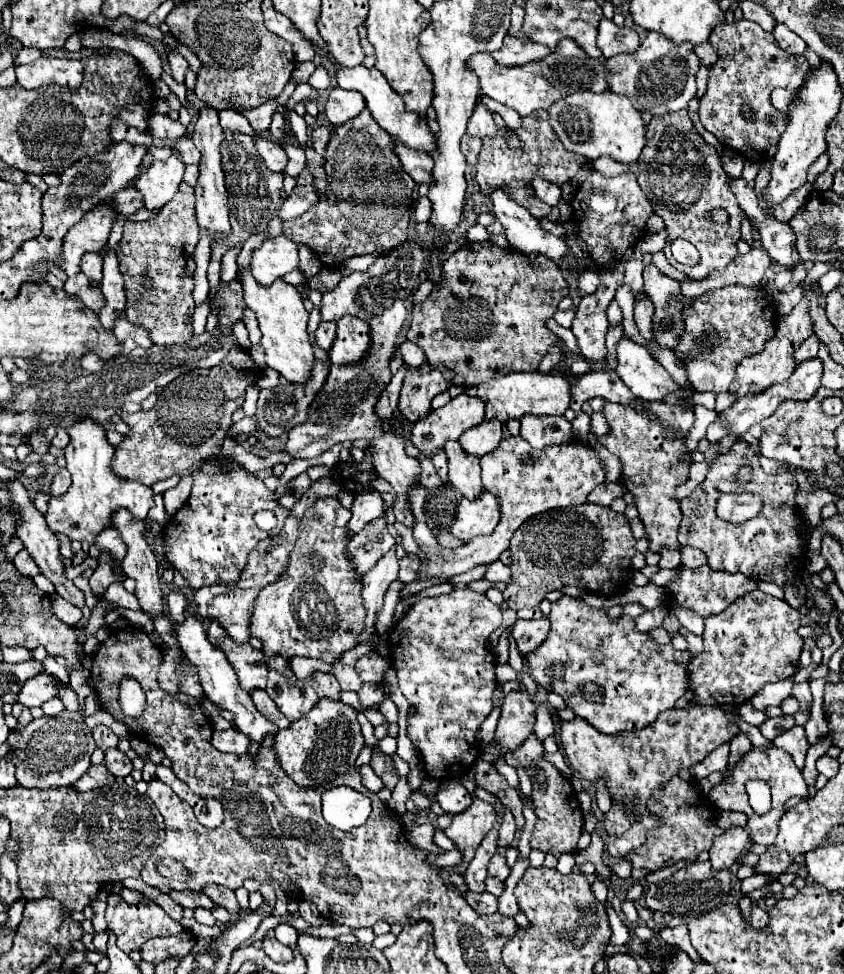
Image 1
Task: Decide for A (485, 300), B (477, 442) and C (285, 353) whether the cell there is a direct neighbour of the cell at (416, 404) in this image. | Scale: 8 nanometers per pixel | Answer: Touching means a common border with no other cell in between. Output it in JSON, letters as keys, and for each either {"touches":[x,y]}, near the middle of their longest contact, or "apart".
{"A":{"touches":[442,375]},"B":"apart","C":"apart"}

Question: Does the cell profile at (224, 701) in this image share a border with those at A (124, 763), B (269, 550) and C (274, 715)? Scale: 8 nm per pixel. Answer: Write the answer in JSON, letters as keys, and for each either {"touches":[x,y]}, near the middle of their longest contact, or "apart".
{"A":"apart","B":{"touches":[195,614]},"C":{"touches":[262,714]}}

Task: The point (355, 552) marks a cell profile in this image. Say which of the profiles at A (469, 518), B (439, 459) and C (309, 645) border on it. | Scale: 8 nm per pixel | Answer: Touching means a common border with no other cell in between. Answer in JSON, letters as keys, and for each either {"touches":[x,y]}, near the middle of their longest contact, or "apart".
{"A":"apart","B":"apart","C":{"touches":[350,562]}}

